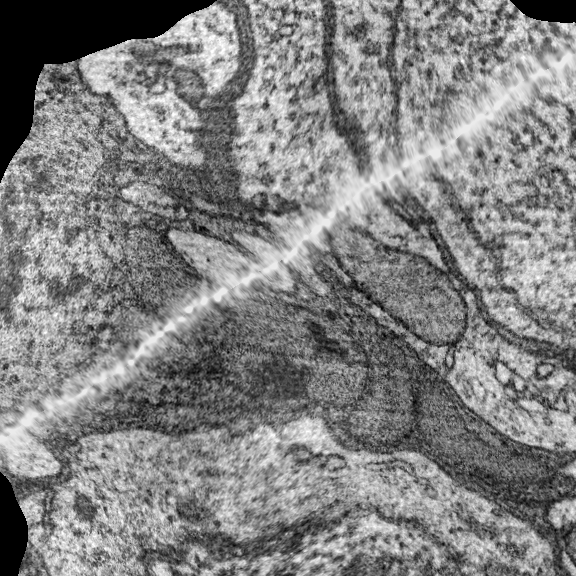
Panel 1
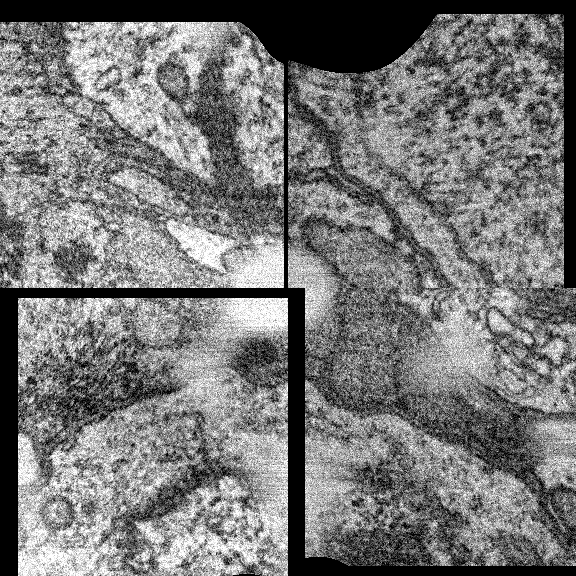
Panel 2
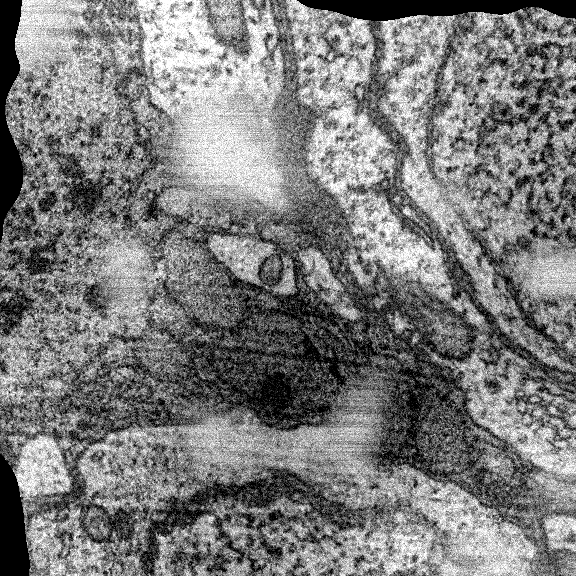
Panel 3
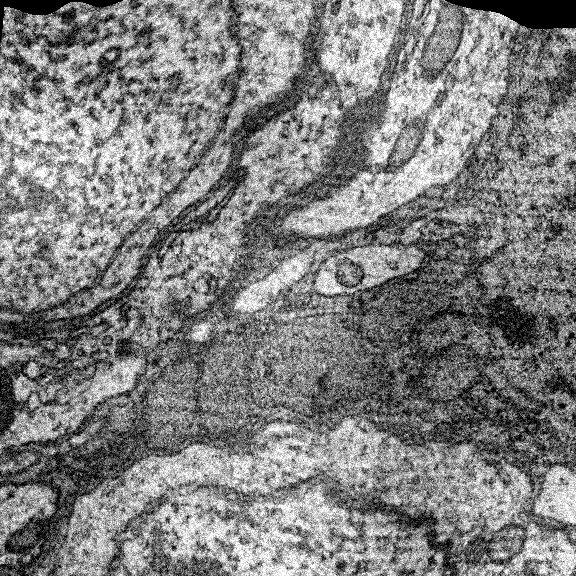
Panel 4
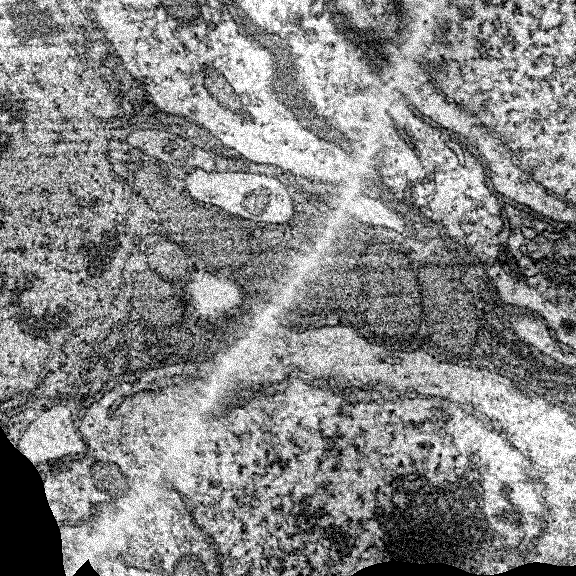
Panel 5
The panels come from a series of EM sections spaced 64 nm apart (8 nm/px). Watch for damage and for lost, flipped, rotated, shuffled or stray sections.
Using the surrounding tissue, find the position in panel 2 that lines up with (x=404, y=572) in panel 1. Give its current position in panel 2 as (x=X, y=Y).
(x=376, y=547)

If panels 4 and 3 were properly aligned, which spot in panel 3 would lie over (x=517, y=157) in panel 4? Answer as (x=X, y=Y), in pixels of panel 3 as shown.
(x=128, y=132)

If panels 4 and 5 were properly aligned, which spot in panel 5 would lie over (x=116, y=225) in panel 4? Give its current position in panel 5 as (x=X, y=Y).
(x=514, y=131)

